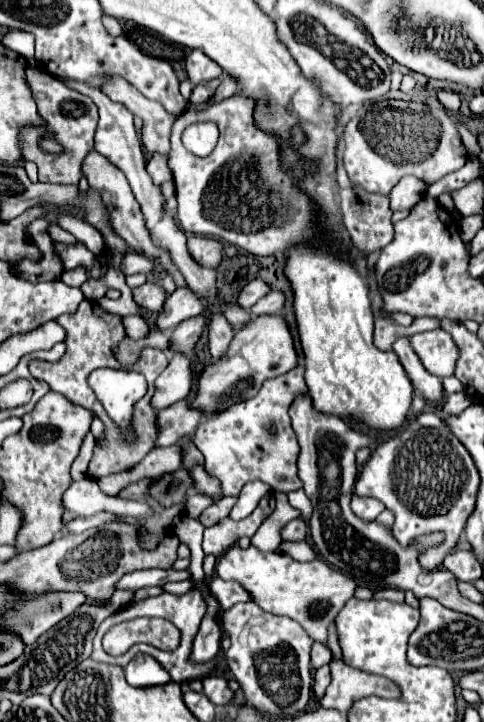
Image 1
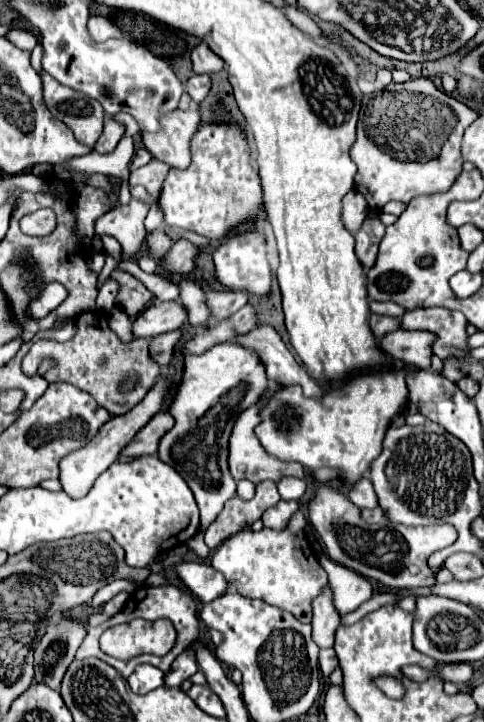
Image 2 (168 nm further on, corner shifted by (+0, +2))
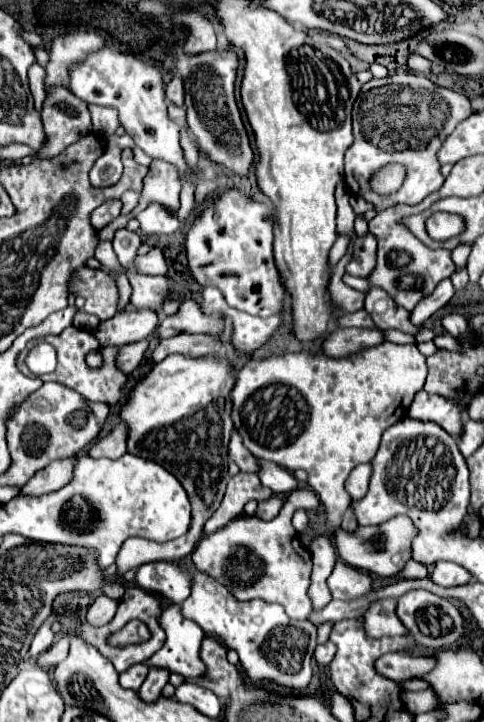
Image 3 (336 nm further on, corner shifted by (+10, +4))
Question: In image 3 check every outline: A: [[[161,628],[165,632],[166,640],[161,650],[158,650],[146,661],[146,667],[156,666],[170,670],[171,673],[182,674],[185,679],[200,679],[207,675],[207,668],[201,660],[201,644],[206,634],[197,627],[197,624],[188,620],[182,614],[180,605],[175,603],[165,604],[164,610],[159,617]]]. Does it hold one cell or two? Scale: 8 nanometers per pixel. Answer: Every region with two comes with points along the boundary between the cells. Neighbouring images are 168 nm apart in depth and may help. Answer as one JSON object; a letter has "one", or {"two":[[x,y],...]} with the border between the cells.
{"A":"one"}

